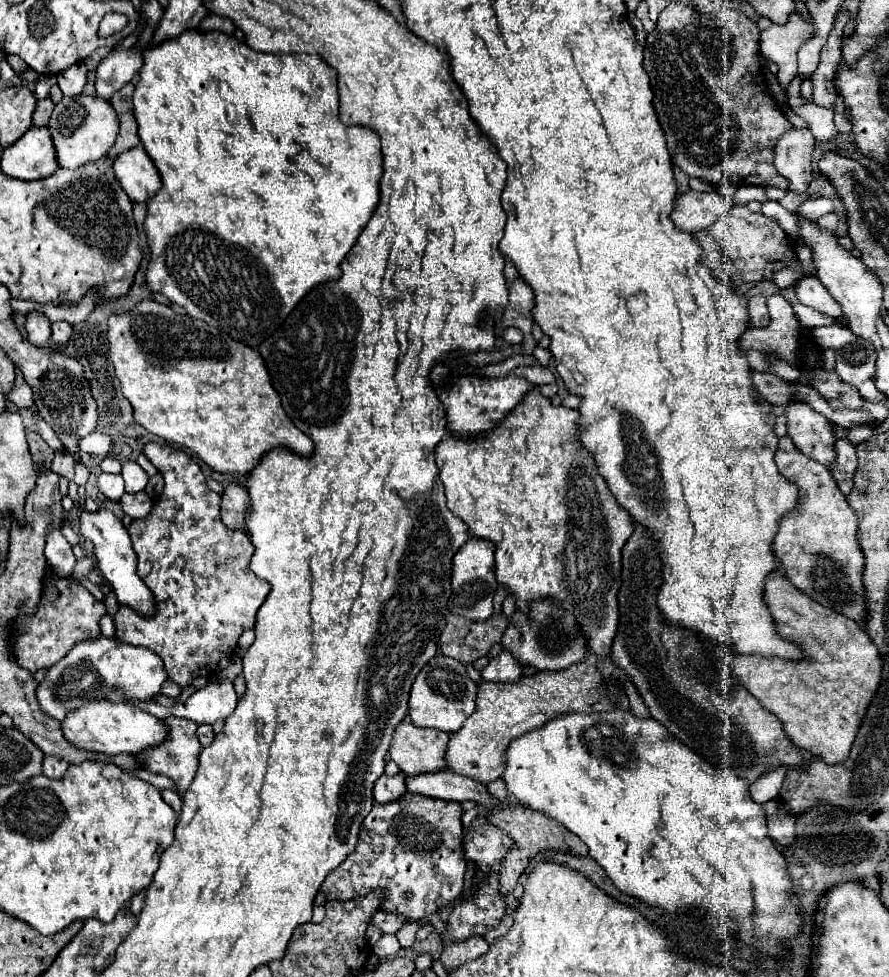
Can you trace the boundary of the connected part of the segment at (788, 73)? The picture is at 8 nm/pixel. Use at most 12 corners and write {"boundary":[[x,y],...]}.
{"boundary":[[795,13],[761,31],[761,55],[779,65],[783,93],[797,77],[797,51],[813,37]]}

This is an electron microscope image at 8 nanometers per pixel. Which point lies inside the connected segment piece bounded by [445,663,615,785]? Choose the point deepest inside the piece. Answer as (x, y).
(504, 711)

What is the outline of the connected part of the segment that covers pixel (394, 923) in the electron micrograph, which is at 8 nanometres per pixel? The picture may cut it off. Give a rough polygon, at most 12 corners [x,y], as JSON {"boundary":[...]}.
{"boundary":[[381,911],[373,923],[383,933],[397,933],[407,923],[401,915]]}

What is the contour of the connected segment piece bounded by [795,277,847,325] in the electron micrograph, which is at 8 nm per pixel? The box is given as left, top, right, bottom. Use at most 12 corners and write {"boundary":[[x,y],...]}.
{"boundary":[[797,281],[797,299],[803,305],[847,325],[841,305],[817,281]]}

